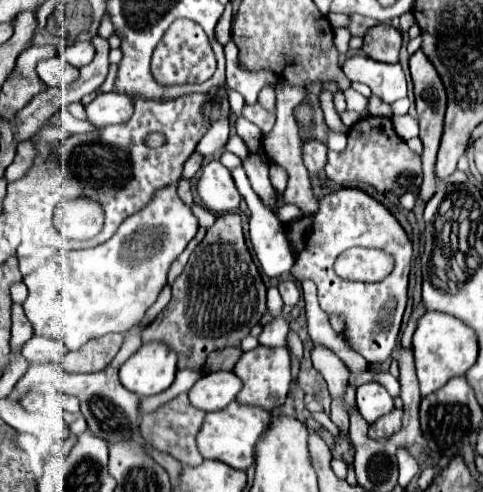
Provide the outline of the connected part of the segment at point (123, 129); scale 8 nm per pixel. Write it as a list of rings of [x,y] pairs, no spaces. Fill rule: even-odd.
[[[185,94],[175,100],[147,100],[143,96],[131,96],[135,112],[131,120],[115,126],[103,126],[93,132],[75,134],[69,140],[55,144],[57,160],[79,182],[79,198],[101,204],[105,212],[103,230],[87,240],[87,246],[97,246],[109,240],[121,222],[145,208],[153,194],[165,186],[177,184],[185,160],[195,152],[197,142],[209,128],[209,116],[203,114],[203,102],[207,94]],[[159,132],[165,138],[161,148],[149,148],[147,136]]]

